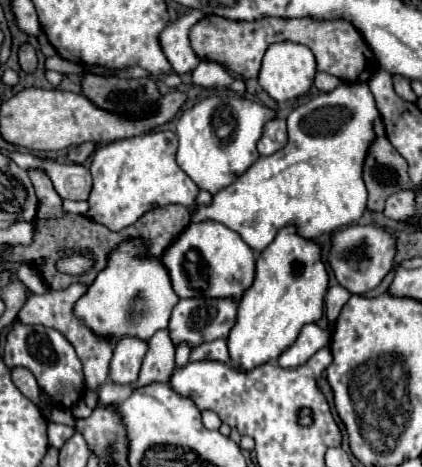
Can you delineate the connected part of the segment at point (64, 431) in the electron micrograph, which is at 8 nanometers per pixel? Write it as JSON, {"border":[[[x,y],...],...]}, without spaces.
{"border":[[[49,423],[47,425],[47,439],[49,439],[49,447],[59,449],[71,435],[75,435],[77,429],[69,427],[69,425],[61,425],[61,423]]]}

